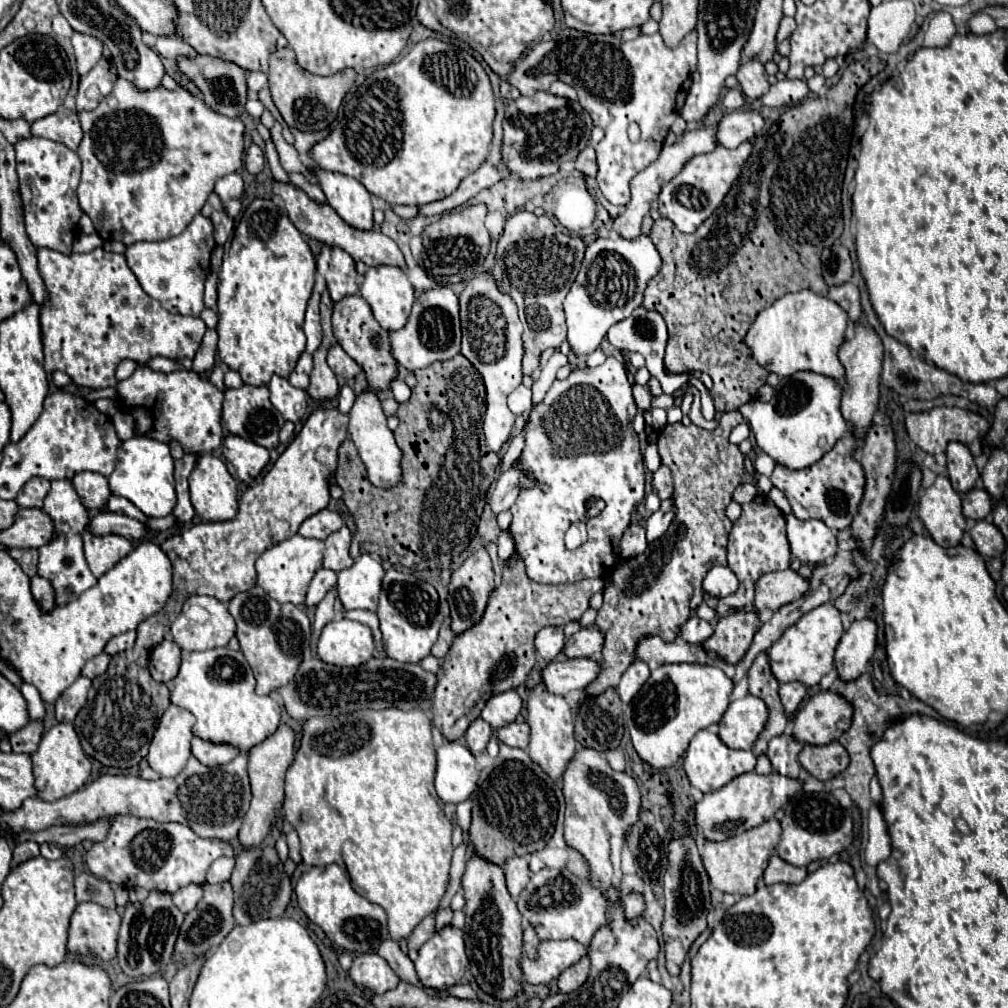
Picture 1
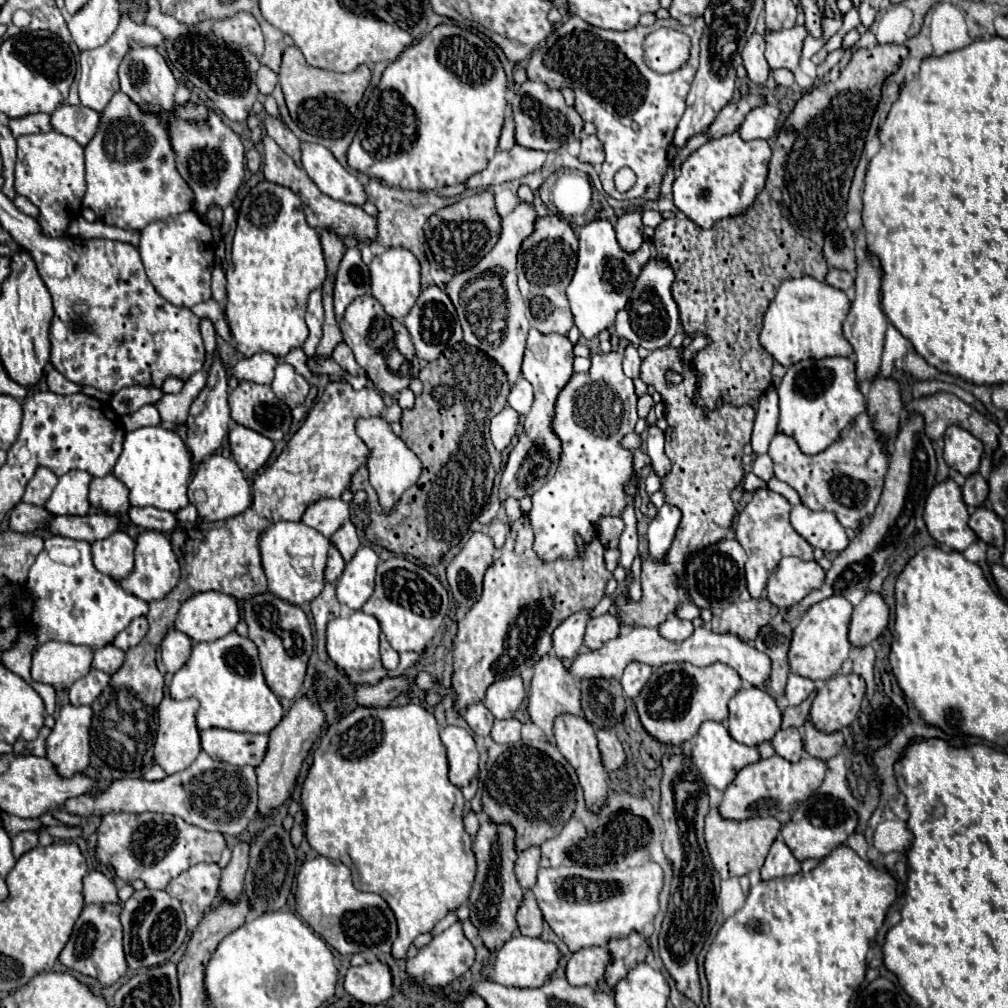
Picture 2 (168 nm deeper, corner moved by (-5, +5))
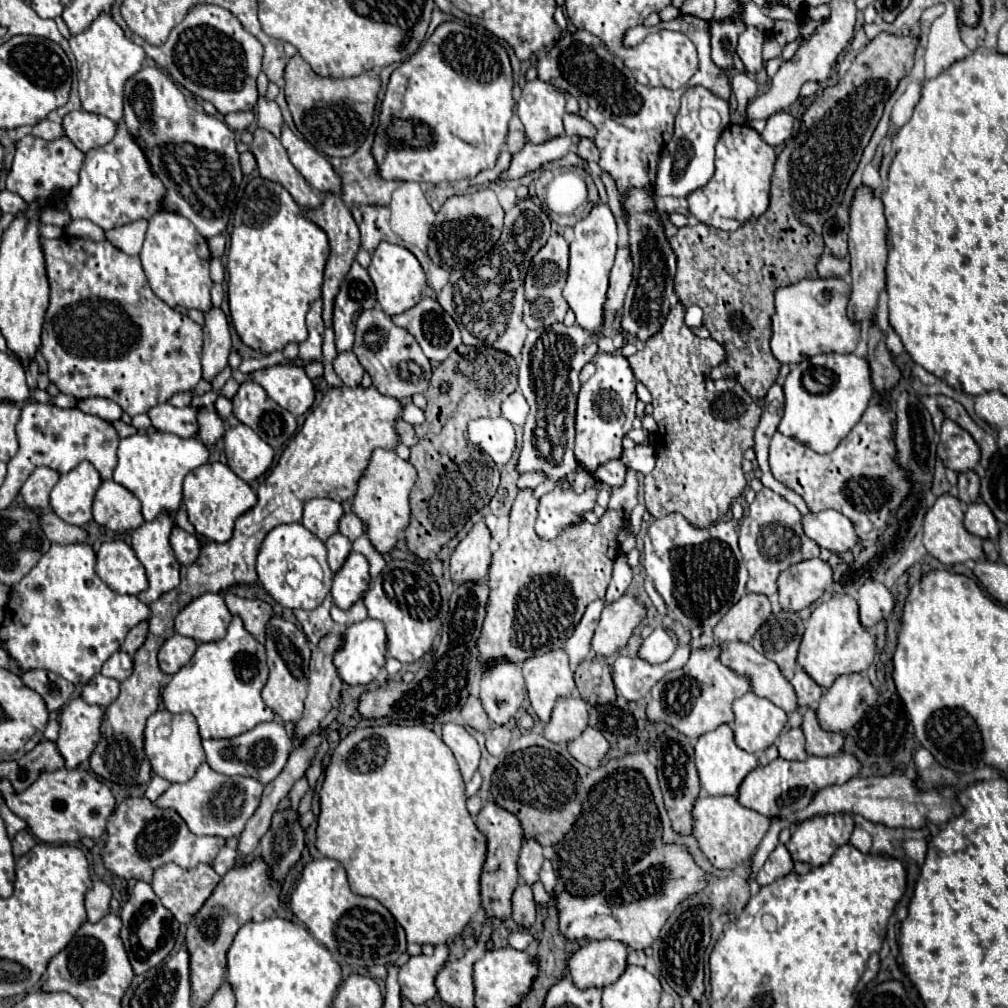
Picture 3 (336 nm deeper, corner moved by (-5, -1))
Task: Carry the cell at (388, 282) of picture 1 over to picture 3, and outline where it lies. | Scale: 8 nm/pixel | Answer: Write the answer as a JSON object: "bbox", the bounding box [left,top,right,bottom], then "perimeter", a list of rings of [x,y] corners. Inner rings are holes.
{"bbox":[368,241,426,317],"perimeter":[[[382,241],[378,245],[378,249],[372,253],[372,263],[368,267],[368,273],[370,273],[370,277],[374,281],[374,287],[376,287],[378,305],[390,317],[412,309],[420,301],[422,289],[426,287],[426,275],[420,267],[418,259],[408,249],[404,249],[400,245],[386,243],[386,241]]]}

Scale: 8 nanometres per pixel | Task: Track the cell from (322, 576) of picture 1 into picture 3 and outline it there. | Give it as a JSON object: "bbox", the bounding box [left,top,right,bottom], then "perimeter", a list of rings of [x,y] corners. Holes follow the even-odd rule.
{"bbox":[326,533,352,573],"perimeter":[[[334,533],[326,541],[326,549],[328,549],[328,565],[330,565],[332,573],[336,573],[336,569],[340,569],[340,565],[344,565],[344,557],[348,557],[348,553],[352,551],[352,543],[344,535]]]}

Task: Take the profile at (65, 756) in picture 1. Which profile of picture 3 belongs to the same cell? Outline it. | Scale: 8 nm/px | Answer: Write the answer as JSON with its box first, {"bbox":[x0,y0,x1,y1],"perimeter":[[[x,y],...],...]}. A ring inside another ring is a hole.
{"bbox":[56,697,102,769],"perimeter":[[[80,697],[60,711],[60,735],[56,747],[64,757],[66,769],[76,769],[86,761],[100,739],[102,707],[88,705]]]}

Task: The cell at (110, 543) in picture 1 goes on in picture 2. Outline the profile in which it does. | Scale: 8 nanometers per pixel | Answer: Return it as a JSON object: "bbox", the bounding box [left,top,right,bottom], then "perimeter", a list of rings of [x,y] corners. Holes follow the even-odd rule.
{"bbox":[92,531,136,581],"perimeter":[[[114,531],[110,537],[92,543],[94,567],[114,581],[122,581],[134,569],[134,547],[136,543],[124,531]]]}

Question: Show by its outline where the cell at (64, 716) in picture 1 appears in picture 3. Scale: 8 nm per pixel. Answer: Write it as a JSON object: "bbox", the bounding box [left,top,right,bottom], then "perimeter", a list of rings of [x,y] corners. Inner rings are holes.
{"bbox":[82,675,120,705],"perimeter":[[[96,675],[92,677],[92,681],[88,681],[82,689],[82,699],[88,701],[88,705],[110,705],[120,693],[120,683],[114,679],[108,679],[104,675]]]}

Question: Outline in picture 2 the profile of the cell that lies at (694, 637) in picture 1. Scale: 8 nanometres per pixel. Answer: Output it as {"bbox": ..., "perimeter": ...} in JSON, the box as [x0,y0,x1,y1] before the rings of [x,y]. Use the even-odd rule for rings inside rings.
{"bbox":[658,615,694,643],"perimeter":[[[670,615],[662,625],[658,625],[658,633],[672,643],[680,643],[680,641],[688,639],[688,635],[692,635],[692,631],[694,631],[692,623],[682,621],[676,615]]]}

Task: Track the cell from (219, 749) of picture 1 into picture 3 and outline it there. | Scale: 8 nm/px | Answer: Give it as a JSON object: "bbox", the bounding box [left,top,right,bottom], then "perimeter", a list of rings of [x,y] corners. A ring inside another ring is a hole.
{"bbox":[202,723,292,785],"perimeter":[[[260,723],[252,731],[246,731],[232,739],[206,739],[202,741],[206,751],[206,763],[224,775],[248,775],[258,779],[262,785],[270,783],[286,765],[292,751],[292,741],[286,735],[282,723]]]}

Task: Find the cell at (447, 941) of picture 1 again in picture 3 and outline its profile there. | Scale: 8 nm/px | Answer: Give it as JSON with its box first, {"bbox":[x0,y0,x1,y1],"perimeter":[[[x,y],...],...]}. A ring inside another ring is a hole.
{"bbox":[398,945,450,1005],"perimeter":[[[436,945],[430,957],[414,955],[408,959],[406,965],[400,967],[398,981],[402,987],[402,995],[412,1005],[424,1005],[426,1001],[436,997],[436,973],[440,973],[448,957],[450,957],[450,947]]]}

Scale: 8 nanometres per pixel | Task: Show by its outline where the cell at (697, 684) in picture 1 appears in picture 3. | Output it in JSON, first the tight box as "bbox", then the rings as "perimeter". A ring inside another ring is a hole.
{"bbox":[648,647,750,739],"perimeter":[[[702,647],[690,655],[688,663],[682,669],[666,673],[648,695],[648,721],[672,725],[688,739],[698,739],[700,735],[716,729],[722,723],[732,723],[732,703],[750,691],[750,683],[722,665],[718,661],[718,653],[718,647]]]}

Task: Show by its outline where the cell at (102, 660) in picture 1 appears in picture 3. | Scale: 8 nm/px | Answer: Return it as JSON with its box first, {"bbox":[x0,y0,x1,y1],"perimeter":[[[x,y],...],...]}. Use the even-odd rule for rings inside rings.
{"bbox":[100,651,132,681],"perimeter":[[[116,651],[104,665],[100,671],[104,677],[112,677],[116,681],[124,681],[130,673],[132,673],[132,659],[128,653],[124,651]]]}

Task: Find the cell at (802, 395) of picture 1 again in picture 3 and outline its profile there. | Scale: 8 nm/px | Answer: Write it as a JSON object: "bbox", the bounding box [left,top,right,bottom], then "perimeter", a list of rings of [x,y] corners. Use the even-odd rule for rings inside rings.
{"bbox":[778,353,874,453],"perimeter":[[[854,353],[808,357],[792,367],[782,389],[786,405],[778,431],[808,445],[816,453],[832,453],[838,447],[838,443],[860,421],[874,393],[866,359],[860,359]]]}

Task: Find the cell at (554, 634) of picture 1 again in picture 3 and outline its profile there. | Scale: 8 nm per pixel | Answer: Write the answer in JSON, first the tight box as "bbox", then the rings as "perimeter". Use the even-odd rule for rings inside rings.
{"bbox":[564,599,604,669],"perimeter":[[[602,599],[592,601],[586,607],[586,613],[582,615],[580,623],[576,625],[572,637],[564,643],[564,651],[570,657],[570,667],[572,669],[576,669],[590,655],[590,641],[592,641],[592,635],[594,635],[596,625],[598,625],[602,607],[604,607],[604,601]]]}

